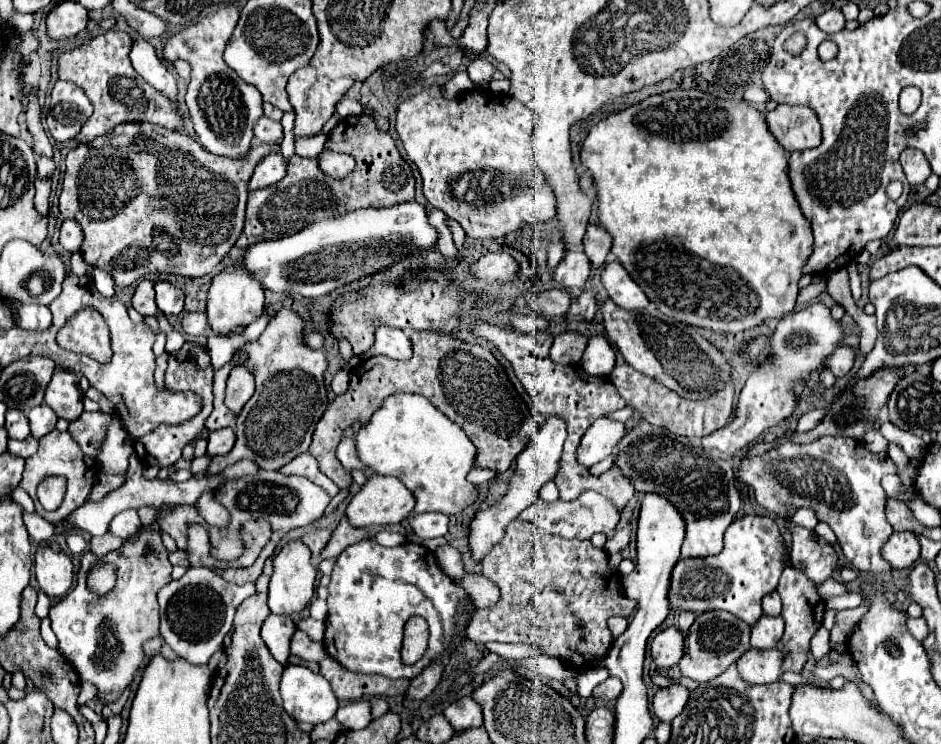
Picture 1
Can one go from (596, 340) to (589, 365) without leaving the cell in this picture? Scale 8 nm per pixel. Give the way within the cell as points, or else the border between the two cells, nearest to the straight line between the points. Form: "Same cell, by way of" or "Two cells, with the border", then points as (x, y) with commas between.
Same cell, by way of (595, 353)

